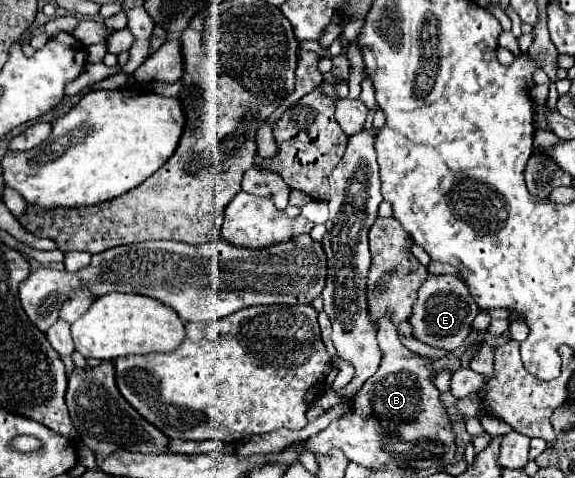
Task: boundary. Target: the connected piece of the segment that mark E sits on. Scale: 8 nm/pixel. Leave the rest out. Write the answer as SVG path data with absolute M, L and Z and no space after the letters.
M429 275L427 281L419 289L419 299L413 307L413 317L409 319L409 323L413 325L413 329L415 329L413 335L419 341L423 341L431 347L455 351L463 343L463 339L469 335L471 321L475 319L477 313L479 313L479 307L459 277Z

